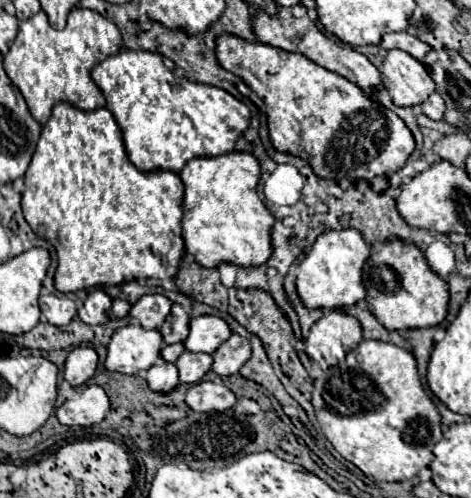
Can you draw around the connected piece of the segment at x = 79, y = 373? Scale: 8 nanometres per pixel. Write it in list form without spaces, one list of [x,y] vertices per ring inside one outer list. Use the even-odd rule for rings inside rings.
[[[75,347],[65,361],[63,377],[73,385],[81,387],[89,377],[93,377],[97,367],[97,353],[91,347]]]

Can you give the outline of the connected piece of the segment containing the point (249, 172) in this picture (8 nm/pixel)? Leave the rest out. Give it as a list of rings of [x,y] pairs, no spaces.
[[[225,153],[219,157],[195,157],[179,173],[185,183],[183,239],[185,249],[203,267],[233,263],[259,267],[271,253],[271,227],[275,217],[257,195],[261,177],[259,161],[251,153]]]

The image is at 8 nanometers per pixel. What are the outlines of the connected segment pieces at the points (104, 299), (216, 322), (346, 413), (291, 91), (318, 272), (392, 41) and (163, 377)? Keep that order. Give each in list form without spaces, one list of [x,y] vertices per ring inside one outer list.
[[[101,289],[91,291],[83,307],[79,309],[79,319],[87,325],[101,325],[109,321],[109,317],[111,317],[111,297]]]
[[[201,315],[189,321],[189,335],[183,341],[185,349],[191,353],[213,353],[221,343],[231,337],[231,329],[221,317]]]
[[[363,341],[347,359],[315,379],[311,399],[331,445],[375,481],[407,481],[433,461],[431,449],[443,437],[441,415],[425,393],[415,357],[393,343]]]
[[[223,35],[217,47],[217,59],[223,69],[241,77],[263,101],[267,111],[267,127],[271,143],[277,151],[291,153],[307,159],[315,175],[333,181],[359,181],[373,179],[375,175],[385,175],[387,171],[399,171],[415,149],[415,139],[407,125],[389,109],[373,103],[355,83],[345,77],[315,65],[301,53],[287,53],[283,49],[265,43],[247,43],[235,39],[233,35]]]
[[[355,229],[325,231],[309,247],[305,259],[299,263],[297,291],[307,309],[339,309],[351,307],[365,299],[365,287],[361,283],[361,271],[371,255],[369,243]]]
[[[401,31],[401,33],[387,33],[383,35],[381,43],[379,43],[381,49],[401,49],[401,51],[407,51],[409,55],[413,55],[415,59],[423,61],[423,57],[431,51],[431,47],[423,41],[419,41],[417,37]]]
[[[157,361],[151,369],[147,369],[145,379],[153,391],[167,393],[179,385],[179,371],[177,371],[175,363]]]

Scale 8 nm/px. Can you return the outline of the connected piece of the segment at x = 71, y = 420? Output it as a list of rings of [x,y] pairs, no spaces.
[[[99,385],[85,387],[77,399],[67,399],[57,407],[55,415],[59,423],[71,427],[87,427],[105,419],[109,411],[109,399]]]

